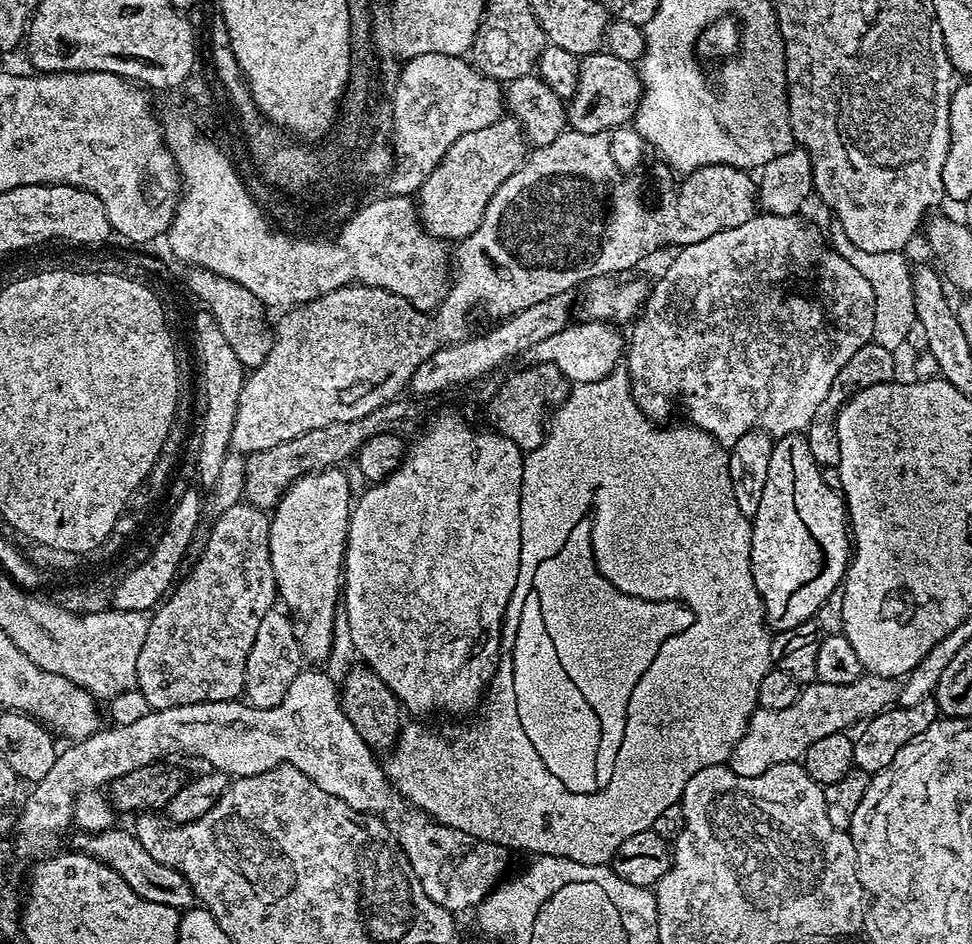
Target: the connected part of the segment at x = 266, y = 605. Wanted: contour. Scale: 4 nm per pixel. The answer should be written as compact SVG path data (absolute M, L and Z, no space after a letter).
M241 502L230 506L230 510L226 510L226 514L215 517L211 523L212 529L208 532L208 541L204 544L204 553L197 558L196 565L192 568L192 573L185 580L183 577L171 589L170 595L151 613L148 621L148 633L142 642L142 650L138 654L136 688L142 698L148 703L149 709L152 710L186 706L187 704L197 704L198 702L222 702L223 700L237 699L246 688L246 666L250 658L250 650L254 646L254 634L258 634L258 625L262 623L262 618L266 618L266 614L278 600L274 566L270 562L270 526L272 521L269 513L260 508L255 508L250 503Z

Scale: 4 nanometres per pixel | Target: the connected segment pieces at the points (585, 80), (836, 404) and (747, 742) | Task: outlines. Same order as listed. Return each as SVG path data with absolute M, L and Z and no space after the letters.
M601 50L583 57L580 62L578 90L567 101L567 127L582 134L611 133L615 128L623 128L633 119L644 88L636 64L618 58L614 53Z
M873 342L862 346L842 370L838 370L838 378L830 385L830 394L826 394L824 401L818 405L818 410L814 414L814 422L810 422L807 430L808 445L810 454L820 463L821 469L835 469L840 463L840 451L838 450L838 430L836 429L836 416L845 402L850 400L856 392L863 392L875 384L891 384L897 379L896 360L892 357L892 352L888 348L883 348L879 342Z
M865 674L858 678L858 682L846 686L813 682L801 687L798 698L794 698L794 703L786 706L786 710L757 707L748 729L731 754L732 772L739 776L757 776L779 764L795 764L804 757L809 746L818 742L818 738L844 732L851 724L859 725L879 712L887 712L900 699L901 689L892 680L895 679L888 674Z

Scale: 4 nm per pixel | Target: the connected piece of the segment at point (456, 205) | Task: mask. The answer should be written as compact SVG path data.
M501 118L490 126L482 126L482 130L462 134L420 187L418 215L424 231L445 242L459 242L474 234L490 198L494 198L494 190L522 167L529 151L522 126L511 118Z

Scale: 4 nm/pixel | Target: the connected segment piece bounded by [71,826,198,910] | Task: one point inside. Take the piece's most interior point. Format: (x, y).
(121, 850)

